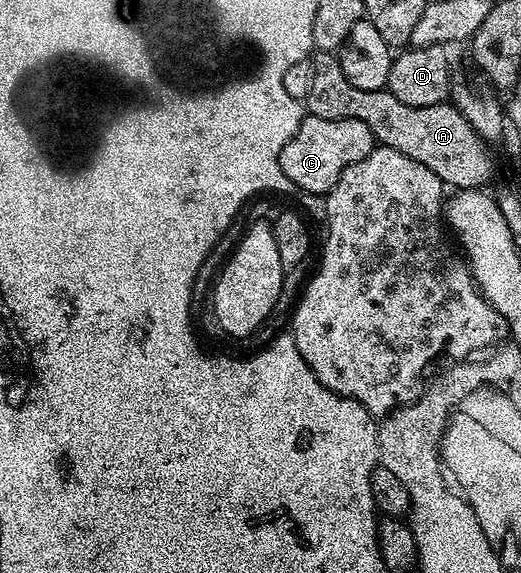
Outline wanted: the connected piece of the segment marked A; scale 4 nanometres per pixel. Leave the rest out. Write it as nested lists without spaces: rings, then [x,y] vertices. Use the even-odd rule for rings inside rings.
[[[314,50],[312,63],[309,92],[303,98],[303,107],[308,114],[324,119],[363,121],[380,146],[395,149],[395,153],[403,153],[403,157],[411,157],[411,161],[419,161],[419,165],[427,165],[427,169],[431,169],[431,173],[438,175],[442,184],[450,188],[481,189],[486,186],[485,182],[493,175],[490,144],[483,142],[479,133],[467,125],[467,117],[463,117],[452,102],[416,107],[403,105],[403,101],[388,89],[355,89],[355,85],[343,77],[340,58],[331,51]]]

